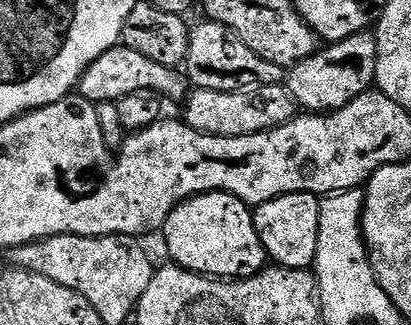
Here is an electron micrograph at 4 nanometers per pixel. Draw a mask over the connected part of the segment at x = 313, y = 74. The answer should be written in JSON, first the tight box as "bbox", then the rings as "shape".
{"bbox":[284,30,378,113],"shape":[[[370,30],[357,32],[352,38],[344,38],[338,44],[326,44],[287,71],[284,81],[286,89],[295,105],[307,113],[335,112],[348,106],[352,98],[360,98],[360,94],[371,91],[377,53],[378,38]]]}

